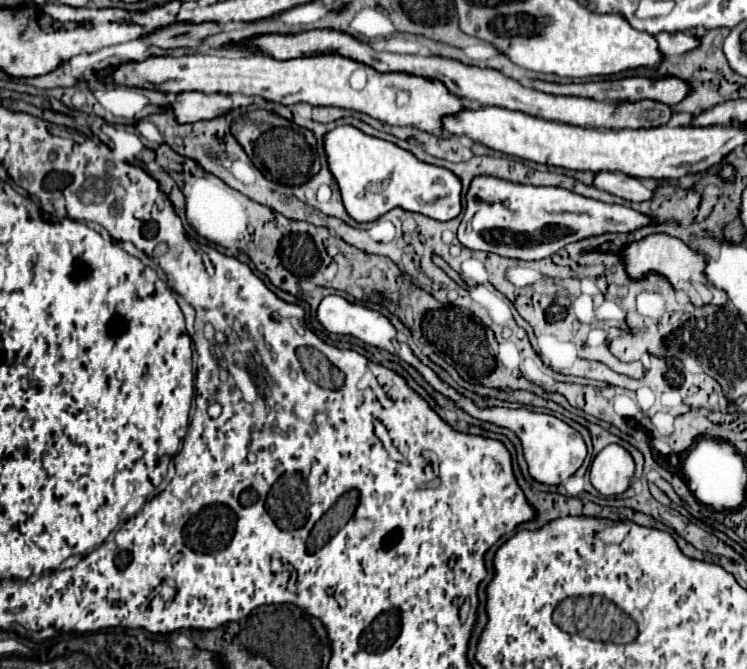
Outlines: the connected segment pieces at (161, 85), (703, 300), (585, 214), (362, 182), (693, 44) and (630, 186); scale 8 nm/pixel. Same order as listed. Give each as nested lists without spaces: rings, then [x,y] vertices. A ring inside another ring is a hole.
[[[187,55],[187,57],[149,57],[141,63],[129,63],[113,73],[115,83],[151,87],[165,93],[185,93],[199,91],[205,95],[251,95],[275,101],[281,105],[335,105],[353,111],[367,113],[389,125],[415,125],[423,131],[443,135],[439,119],[447,113],[455,113],[463,107],[463,101],[451,95],[443,83],[435,83],[423,77],[403,75],[403,73],[379,73],[359,61],[341,55],[319,55],[277,61],[265,55],[251,59],[227,59],[215,55]],[[365,71],[365,85],[353,87],[353,75]]]
[[[655,233],[655,235],[645,237],[643,241],[627,245],[623,253],[625,253],[625,263],[627,263],[627,273],[633,279],[639,279],[639,277],[647,275],[649,271],[657,271],[657,273],[665,275],[675,289],[683,289],[689,295],[693,305],[709,305],[709,303],[725,305],[725,301],[727,301],[727,293],[707,281],[707,275],[705,275],[707,257],[675,237],[669,237],[665,233]]]
[[[477,175],[471,179],[469,191],[465,193],[465,213],[457,239],[463,247],[473,251],[487,251],[521,261],[539,261],[551,257],[569,243],[605,233],[633,233],[647,225],[653,225],[649,215],[625,205],[587,199],[561,187],[533,187],[491,175]]]
[[[341,125],[325,135],[329,169],[339,183],[347,213],[359,223],[371,223],[399,207],[427,215],[437,221],[451,221],[461,213],[461,181],[447,169],[417,161],[397,145],[365,135],[363,131]]]
[[[659,33],[655,35],[655,39],[659,39],[659,49],[665,55],[687,53],[701,45],[701,39],[695,37],[693,33]]]
[[[601,171],[597,173],[595,177],[595,187],[611,193],[611,195],[617,195],[617,197],[623,197],[627,201],[651,201],[653,199],[653,191],[645,185],[641,185],[639,179],[635,177],[629,177],[629,175],[623,175],[623,173],[611,173],[611,171]]]

